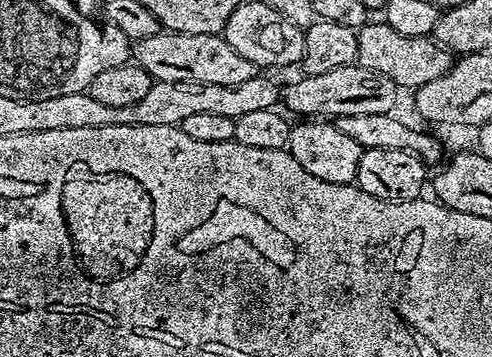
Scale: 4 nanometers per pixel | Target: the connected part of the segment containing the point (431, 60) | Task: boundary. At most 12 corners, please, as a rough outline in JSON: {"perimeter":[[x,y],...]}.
{"perimeter":[[386,21],[358,28],[358,66],[401,89],[437,81],[452,52]]}

